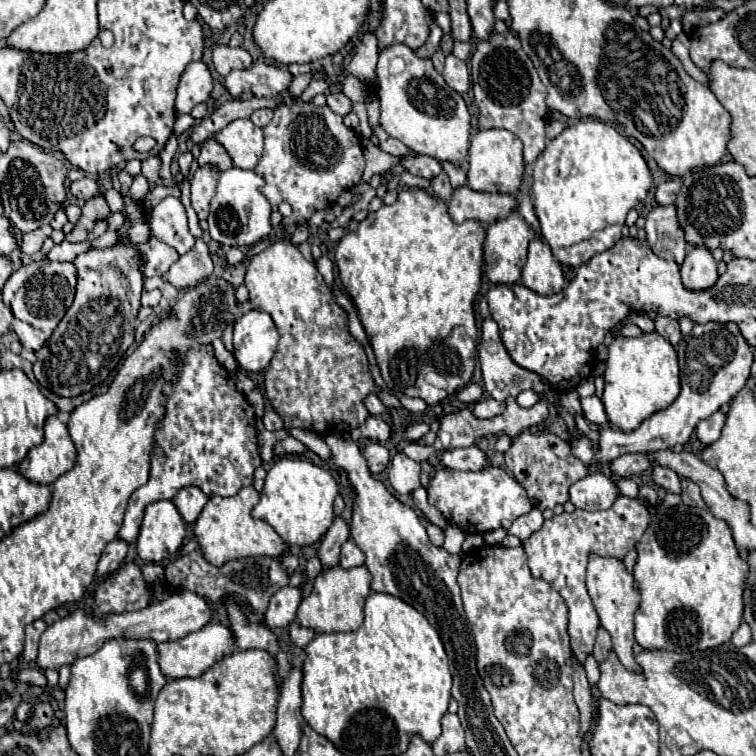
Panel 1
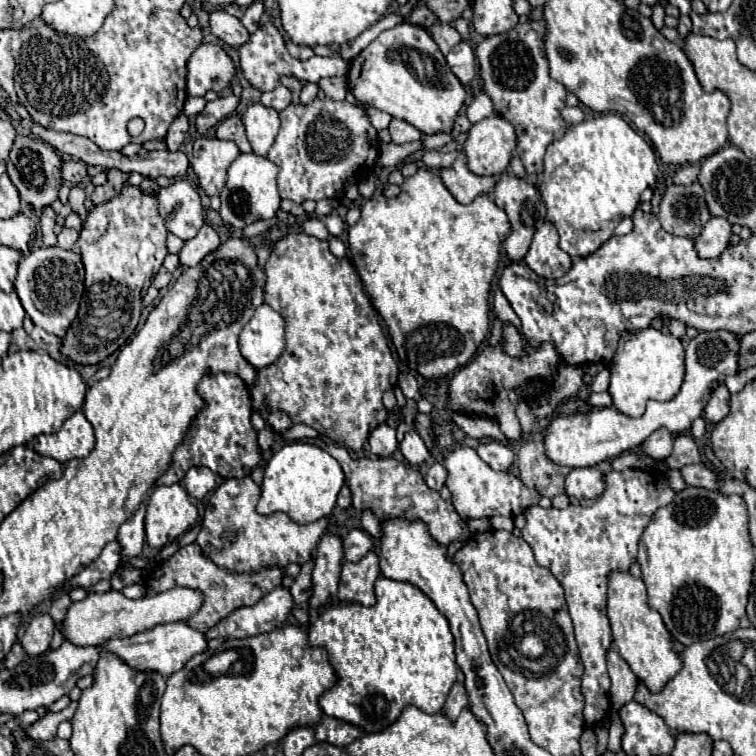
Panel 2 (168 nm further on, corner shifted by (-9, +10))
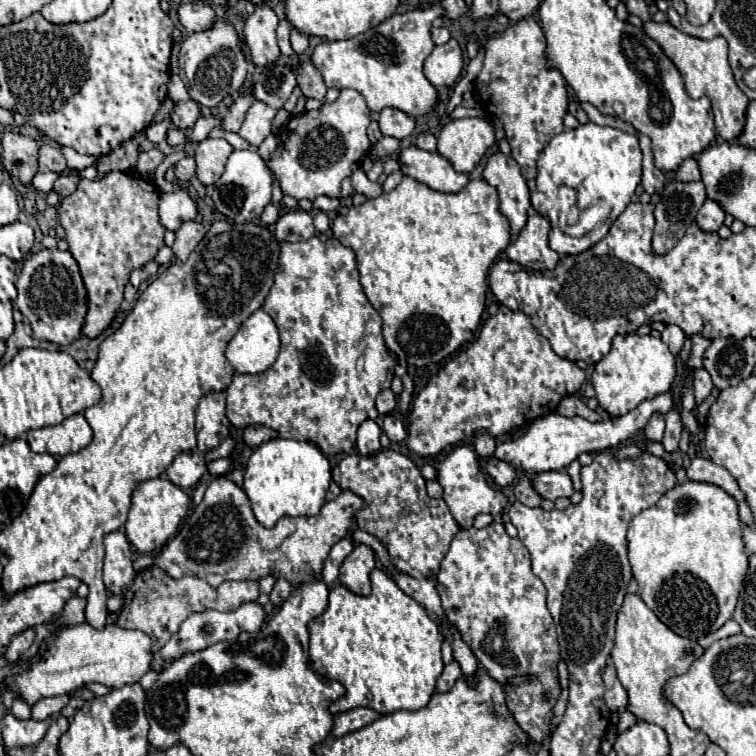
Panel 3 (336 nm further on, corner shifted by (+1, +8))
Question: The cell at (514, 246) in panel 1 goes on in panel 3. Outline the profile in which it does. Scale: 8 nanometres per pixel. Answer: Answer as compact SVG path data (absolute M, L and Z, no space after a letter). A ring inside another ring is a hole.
M502 152L492 154L484 168L484 180L498 190L500 212L508 218L510 232L516 238L526 224L530 208L530 192L518 164Z

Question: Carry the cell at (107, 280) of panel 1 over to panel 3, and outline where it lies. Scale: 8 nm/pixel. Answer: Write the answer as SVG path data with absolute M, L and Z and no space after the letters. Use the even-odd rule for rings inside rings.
M110 172L92 182L80 180L78 190L62 198L58 220L66 230L68 252L80 266L88 298L82 336L96 338L110 328L132 270L146 266L164 246L166 230L158 222L158 198L154 182L146 182L134 172Z

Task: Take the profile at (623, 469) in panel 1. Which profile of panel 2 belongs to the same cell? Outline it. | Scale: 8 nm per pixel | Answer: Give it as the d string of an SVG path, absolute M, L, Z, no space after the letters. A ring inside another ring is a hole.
M660 428L656 432L652 432L646 442L642 444L642 450L646 456L656 458L656 460L664 460L670 456L672 452L672 442L674 442L674 434L666 428Z

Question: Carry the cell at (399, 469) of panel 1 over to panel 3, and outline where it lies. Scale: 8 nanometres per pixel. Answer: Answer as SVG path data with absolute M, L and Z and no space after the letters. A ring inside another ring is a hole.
M386 416L386 418L384 418L382 428L384 428L384 432L388 434L390 442L394 442L394 444L404 442L404 440L406 440L406 436L408 436L408 434L406 434L406 430L404 430L402 420L398 420L398 418L394 418L394 416Z

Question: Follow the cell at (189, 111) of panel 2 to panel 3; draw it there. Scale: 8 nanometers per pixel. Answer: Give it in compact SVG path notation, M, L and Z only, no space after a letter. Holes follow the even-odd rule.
M168 118L160 123L152 123L146 130L147 139L153 144L160 144L166 139L167 130L172 126L171 119Z

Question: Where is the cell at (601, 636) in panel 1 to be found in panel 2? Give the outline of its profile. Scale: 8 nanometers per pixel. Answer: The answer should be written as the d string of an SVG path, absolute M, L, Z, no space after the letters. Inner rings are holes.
M610 648L608 652L608 672L612 680L610 700L612 700L612 708L618 712L624 704L632 702L638 678L630 670L630 666L622 660L622 656L616 652L616 648Z

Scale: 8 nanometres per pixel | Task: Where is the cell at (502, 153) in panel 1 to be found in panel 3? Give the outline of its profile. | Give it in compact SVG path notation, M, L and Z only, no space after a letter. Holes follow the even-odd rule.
M484 118L450 120L438 136L438 154L442 154L456 172L472 172L494 142L494 128Z

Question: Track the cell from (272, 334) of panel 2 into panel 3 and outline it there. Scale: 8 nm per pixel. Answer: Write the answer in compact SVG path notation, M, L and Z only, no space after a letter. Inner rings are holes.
M260 308L242 322L226 348L226 358L236 372L258 374L268 370L280 352L280 338L274 320Z

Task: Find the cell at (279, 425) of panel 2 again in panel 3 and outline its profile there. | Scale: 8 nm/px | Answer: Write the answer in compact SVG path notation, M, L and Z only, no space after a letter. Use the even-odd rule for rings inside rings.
M248 426L244 430L244 434L242 434L242 440L250 448L254 448L254 446L260 446L260 442L268 442L268 438L276 438L276 436L278 434L272 428L266 428L266 426Z

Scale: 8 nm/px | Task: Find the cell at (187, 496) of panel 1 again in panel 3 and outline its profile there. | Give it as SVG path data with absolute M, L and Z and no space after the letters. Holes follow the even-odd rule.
M182 452L166 470L168 478L182 490L194 488L206 474L206 460L198 452Z

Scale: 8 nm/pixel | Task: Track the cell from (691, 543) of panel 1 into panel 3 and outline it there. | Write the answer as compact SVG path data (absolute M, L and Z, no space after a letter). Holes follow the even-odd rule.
M686 480L684 484L674 486L652 508L642 510L632 520L628 530L628 558L632 564L632 574L638 582L638 596L660 622L690 640L716 632L726 620L732 618L738 592L748 570L736 500L722 488L704 482Z

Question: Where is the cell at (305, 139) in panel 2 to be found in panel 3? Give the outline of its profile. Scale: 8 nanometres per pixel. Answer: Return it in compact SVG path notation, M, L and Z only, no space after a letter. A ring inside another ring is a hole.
M342 90L338 100L322 104L320 110L304 112L286 122L280 132L276 150L264 162L278 180L280 190L296 200L318 196L340 196L340 184L360 168L364 156L370 150L366 128L370 124L370 110L364 98L354 90Z

